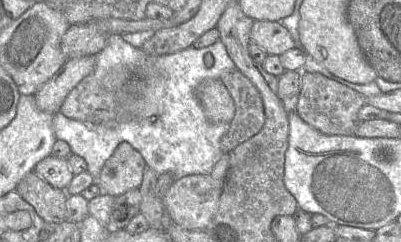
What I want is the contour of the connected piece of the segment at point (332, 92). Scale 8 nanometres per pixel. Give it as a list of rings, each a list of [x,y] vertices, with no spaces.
[[[301,72],[300,94],[295,112],[308,125],[326,135],[354,135],[359,123],[358,111],[366,104],[367,97],[320,73]]]

